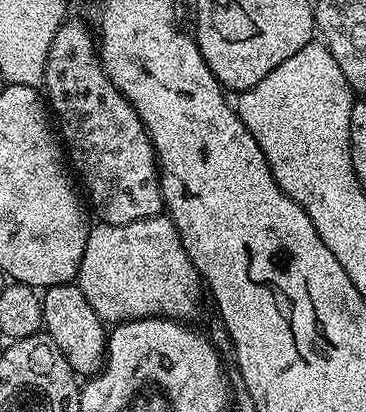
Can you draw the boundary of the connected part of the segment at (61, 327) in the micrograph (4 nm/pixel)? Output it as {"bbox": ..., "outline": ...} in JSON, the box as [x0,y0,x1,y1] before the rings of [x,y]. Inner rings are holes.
{"bbox":[42,283,108,378],"outline":[[[78,283],[58,284],[42,293],[43,328],[49,338],[65,354],[65,362],[83,378],[90,378],[103,370],[107,358],[108,329],[105,321],[89,306],[85,294],[81,294]]]}

